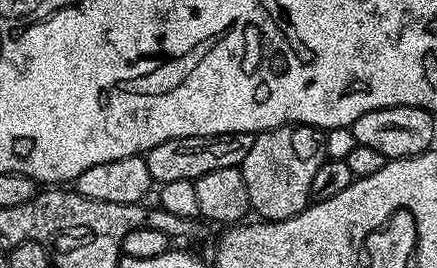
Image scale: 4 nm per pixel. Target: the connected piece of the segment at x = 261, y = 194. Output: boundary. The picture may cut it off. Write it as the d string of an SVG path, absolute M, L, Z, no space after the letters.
M289 124L273 130L257 133L250 144L250 152L246 152L246 160L242 167L246 180L246 192L250 192L250 207L256 210L261 219L270 222L281 222L301 212L310 205L310 183L318 173L320 165L326 161L324 152L323 129L314 126Z

